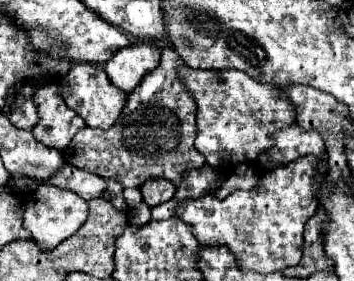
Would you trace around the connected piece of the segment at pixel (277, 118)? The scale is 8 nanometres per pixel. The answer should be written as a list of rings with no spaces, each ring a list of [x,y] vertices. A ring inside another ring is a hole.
[[[181,68],[185,88],[197,100],[197,138],[195,148],[207,158],[213,168],[235,168],[243,162],[253,162],[259,152],[271,148],[271,136],[295,122],[295,108],[279,92],[279,86],[261,84],[239,70],[193,70]]]

